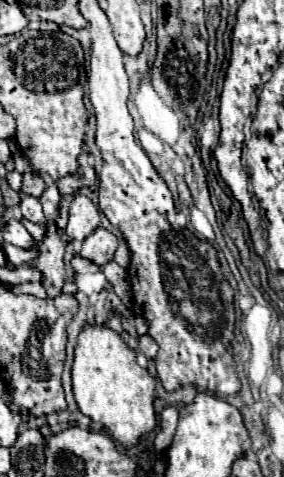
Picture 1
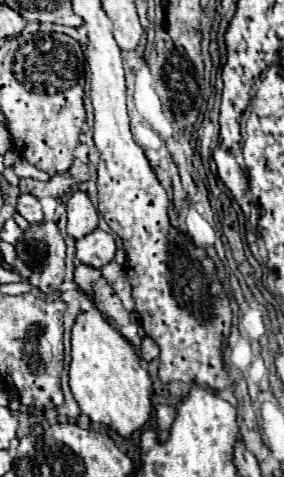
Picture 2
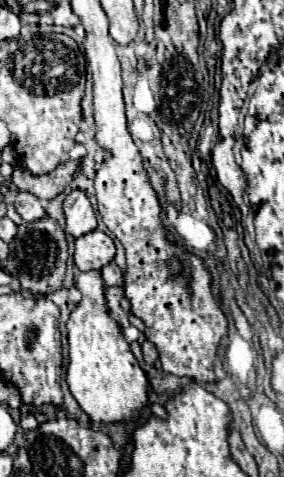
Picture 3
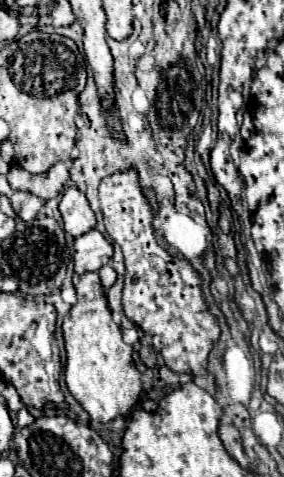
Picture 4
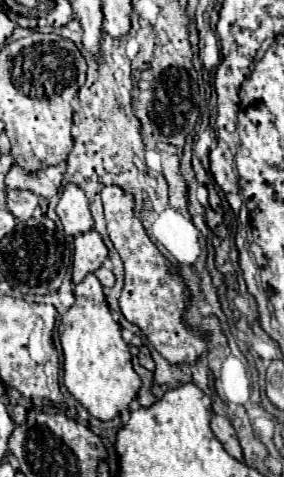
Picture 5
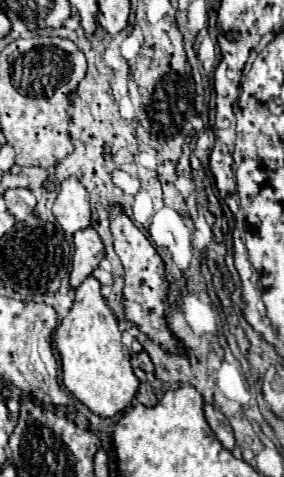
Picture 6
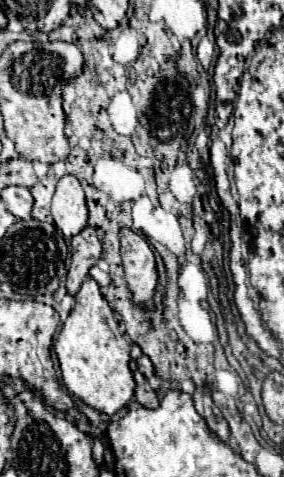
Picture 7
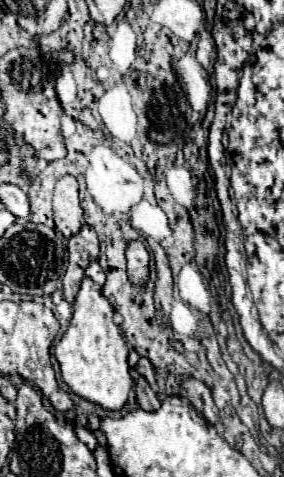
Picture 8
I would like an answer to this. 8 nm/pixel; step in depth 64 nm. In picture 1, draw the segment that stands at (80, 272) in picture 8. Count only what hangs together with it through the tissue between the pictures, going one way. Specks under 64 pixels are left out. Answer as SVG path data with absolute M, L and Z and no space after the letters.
M96 228L82 246L80 256L92 260L96 266L104 266L106 262L110 262L114 258L114 252L118 248L118 238L106 230L106 228Z

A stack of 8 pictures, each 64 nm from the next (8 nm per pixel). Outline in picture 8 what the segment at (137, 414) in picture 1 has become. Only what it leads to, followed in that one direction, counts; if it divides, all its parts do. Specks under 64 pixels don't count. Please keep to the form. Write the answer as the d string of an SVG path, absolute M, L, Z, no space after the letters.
M84 278L74 300L72 320L62 338L56 342L54 354L62 370L62 380L74 394L106 410L120 410L128 400L134 380L128 366L130 348L120 328L114 324L112 316L114 308L102 296L100 286L94 284L90 278Z

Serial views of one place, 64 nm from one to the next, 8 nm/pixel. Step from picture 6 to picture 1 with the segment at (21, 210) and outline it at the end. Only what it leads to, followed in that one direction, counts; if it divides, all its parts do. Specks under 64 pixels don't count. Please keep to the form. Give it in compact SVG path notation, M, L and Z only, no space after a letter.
M22 196L22 202L20 202L20 208L22 208L22 216L34 224L44 224L46 218L44 218L44 212L42 212L42 204L38 198L34 196Z

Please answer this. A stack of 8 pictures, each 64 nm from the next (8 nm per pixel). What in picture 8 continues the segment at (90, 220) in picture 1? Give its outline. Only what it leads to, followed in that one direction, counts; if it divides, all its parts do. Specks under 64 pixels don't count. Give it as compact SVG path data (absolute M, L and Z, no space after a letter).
M62 176L54 188L54 224L66 238L80 232L84 224L84 210L80 206L78 182L74 176Z

